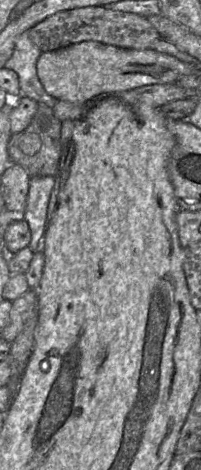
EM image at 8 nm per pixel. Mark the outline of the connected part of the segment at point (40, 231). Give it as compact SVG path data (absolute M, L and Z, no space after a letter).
M54 176L30 177L23 219L29 224L31 238L28 247L33 253L42 251L47 225L47 208L54 184Z

